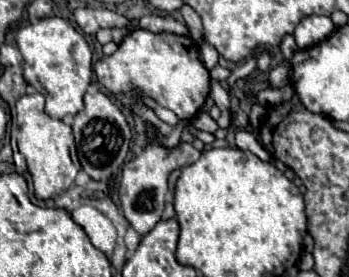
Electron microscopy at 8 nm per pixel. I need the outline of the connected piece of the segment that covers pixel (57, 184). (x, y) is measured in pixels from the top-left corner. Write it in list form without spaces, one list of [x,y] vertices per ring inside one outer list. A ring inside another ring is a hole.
[[[31,94],[31,96],[21,96],[17,100],[17,146],[19,152],[27,160],[27,168],[33,178],[33,188],[35,196],[39,200],[51,198],[53,194],[69,188],[79,172],[79,160],[75,158],[75,152],[71,150],[73,144],[73,134],[71,126],[65,124],[63,120],[49,118],[43,110],[45,98],[41,94]]]

